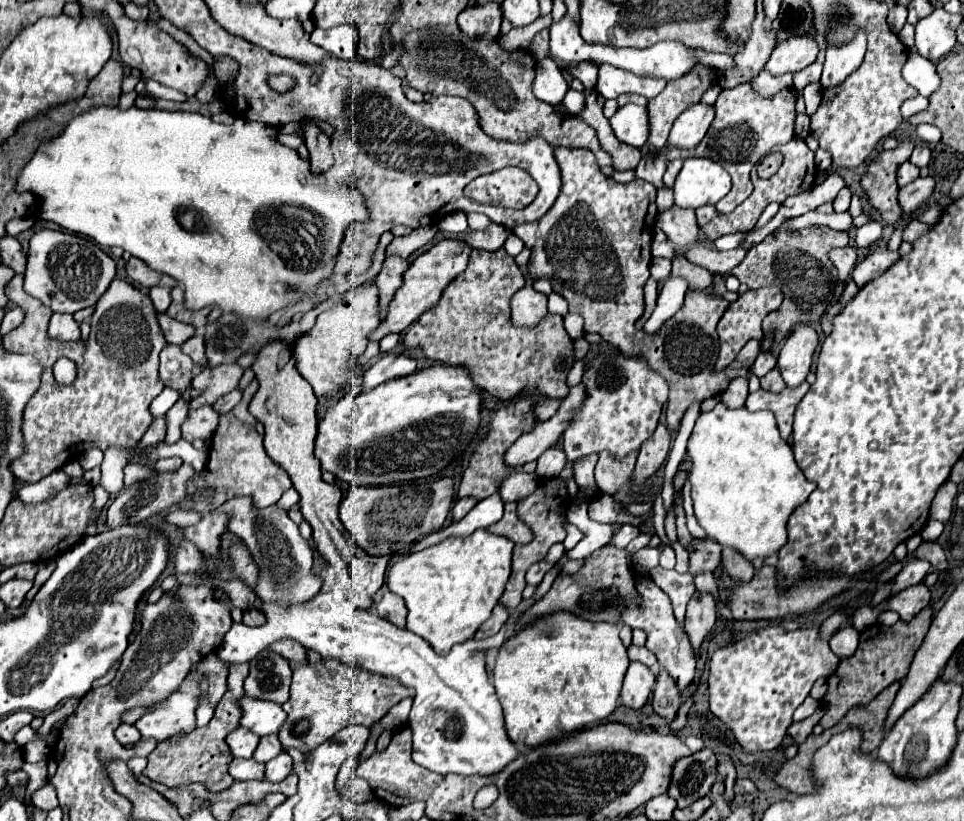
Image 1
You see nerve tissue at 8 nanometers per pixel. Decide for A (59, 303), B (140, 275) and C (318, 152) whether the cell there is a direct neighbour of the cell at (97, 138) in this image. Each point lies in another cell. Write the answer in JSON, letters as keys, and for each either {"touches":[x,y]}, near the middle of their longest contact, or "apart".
{"A":{"touches":[84,235]},"B":{"touches":[153,268]},"C":{"touches":[312,172]}}

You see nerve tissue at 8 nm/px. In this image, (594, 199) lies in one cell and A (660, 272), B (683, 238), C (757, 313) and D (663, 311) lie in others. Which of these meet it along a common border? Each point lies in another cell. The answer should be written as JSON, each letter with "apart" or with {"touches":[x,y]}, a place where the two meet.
{"A":{"touches":[649,267]},"B":{"touches":[654,219]},"C":{"touches":[719,345]},"D":{"touches":[669,317]}}

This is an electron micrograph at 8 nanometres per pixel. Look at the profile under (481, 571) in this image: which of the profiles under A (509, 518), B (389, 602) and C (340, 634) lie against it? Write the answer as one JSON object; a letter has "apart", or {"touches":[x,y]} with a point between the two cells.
{"A":{"touches":[500,536]},"B":{"touches":[404,603]},"C":{"touches":[429,643]}}

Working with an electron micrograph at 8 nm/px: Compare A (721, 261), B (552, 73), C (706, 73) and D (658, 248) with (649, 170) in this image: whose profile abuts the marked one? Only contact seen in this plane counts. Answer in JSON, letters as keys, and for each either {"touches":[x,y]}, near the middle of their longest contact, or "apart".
{"A":"apart","B":"apart","C":{"touches":[652,156]},"D":"apart"}

